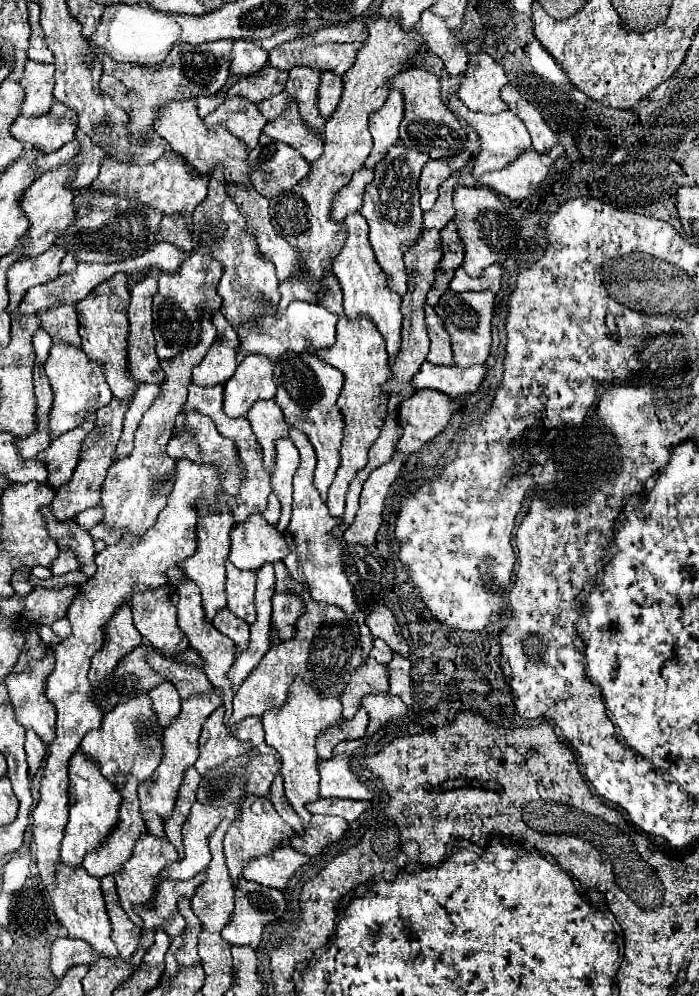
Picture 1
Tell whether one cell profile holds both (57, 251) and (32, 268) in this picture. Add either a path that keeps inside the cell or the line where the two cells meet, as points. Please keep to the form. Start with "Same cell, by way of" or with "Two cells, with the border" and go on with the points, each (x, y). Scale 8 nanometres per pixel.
Same cell, by way of (44, 260)

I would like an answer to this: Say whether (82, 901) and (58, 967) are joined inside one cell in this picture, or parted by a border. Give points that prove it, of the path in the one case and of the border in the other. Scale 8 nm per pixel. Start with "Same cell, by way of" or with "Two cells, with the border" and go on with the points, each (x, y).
Two cells, with the border (64, 931), (68, 935), (68, 938), (85, 940), (87, 942), (87, 945), (89, 945), (89, 947), (92, 947), (95, 953), (101, 954), (101, 957)

